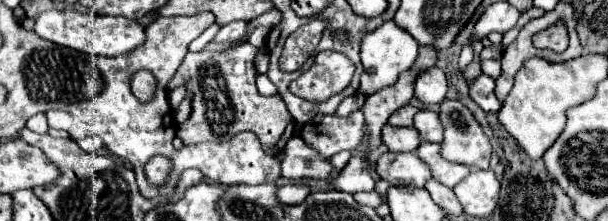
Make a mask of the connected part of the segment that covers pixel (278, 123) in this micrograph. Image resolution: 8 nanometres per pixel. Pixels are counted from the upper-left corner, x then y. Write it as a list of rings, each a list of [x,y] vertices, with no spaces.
[[[244,42],[232,50],[188,52],[182,66],[170,80],[170,84],[186,84],[194,92],[192,116],[176,132],[184,146],[202,142],[222,142],[240,132],[252,132],[262,142],[266,154],[280,154],[284,150],[286,130],[288,138],[292,138],[294,134],[294,118],[288,114],[288,110],[284,110],[284,100],[278,94],[276,96],[258,94],[254,82],[256,52],[258,48],[252,46],[250,42]]]

